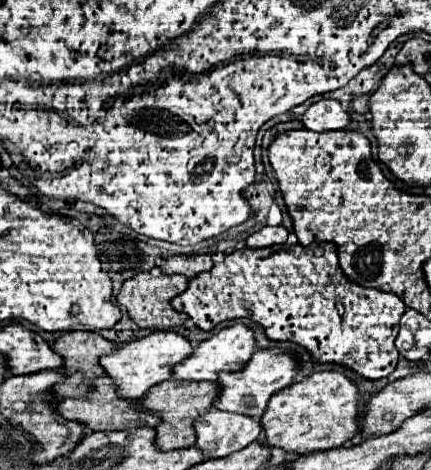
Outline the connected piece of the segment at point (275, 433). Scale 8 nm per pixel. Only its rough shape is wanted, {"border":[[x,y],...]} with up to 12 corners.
{"border":[[316,372],[272,396],[270,446],[340,448],[358,432],[358,388]]}

